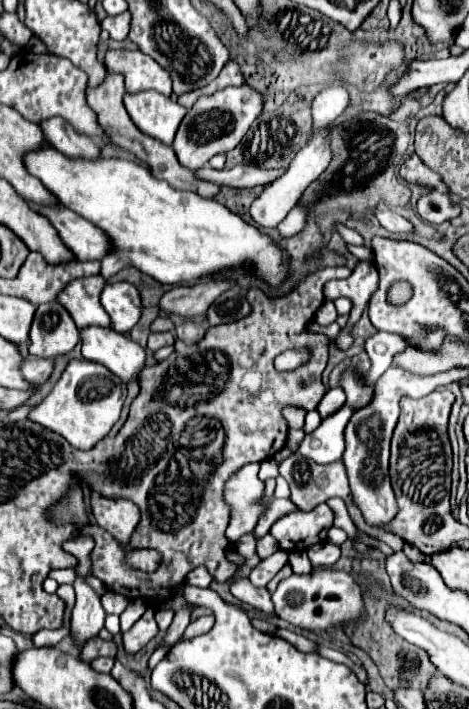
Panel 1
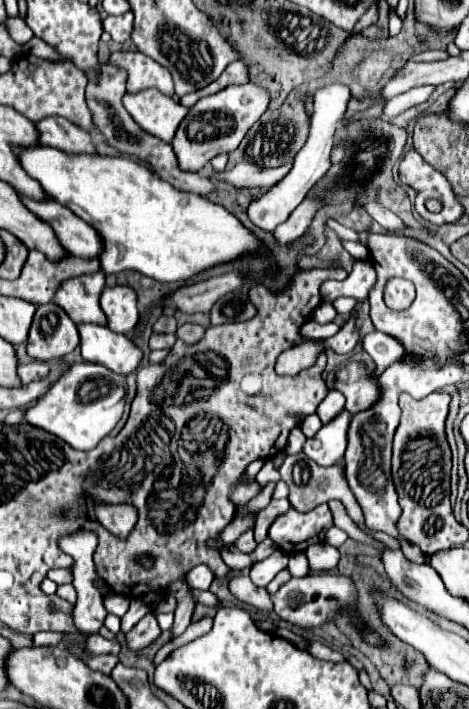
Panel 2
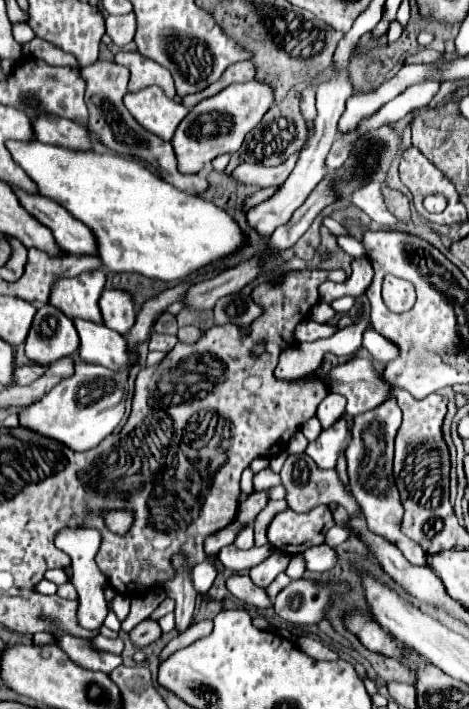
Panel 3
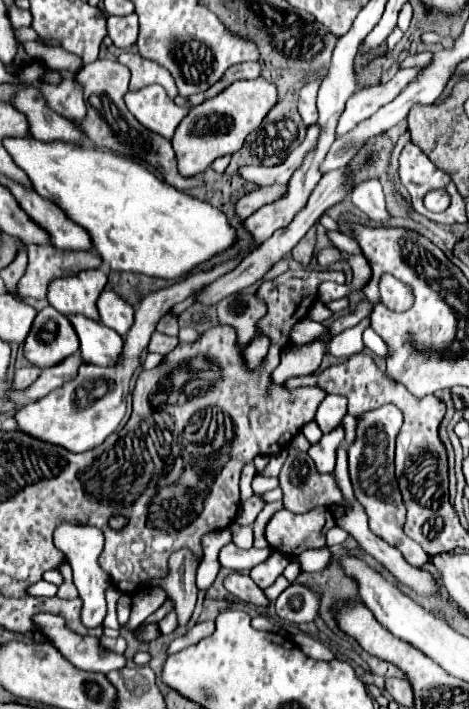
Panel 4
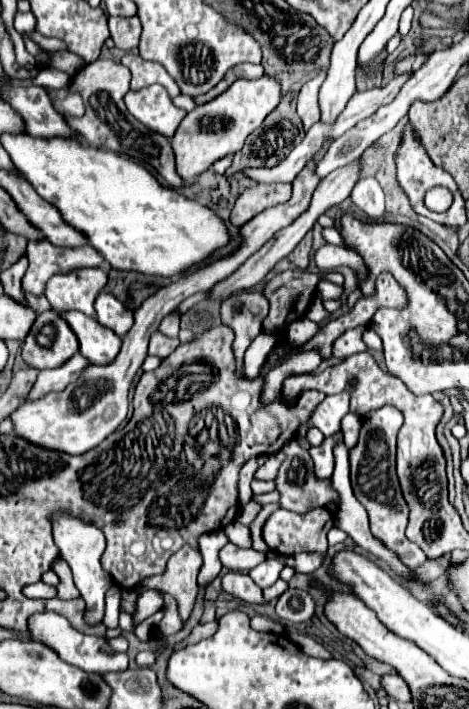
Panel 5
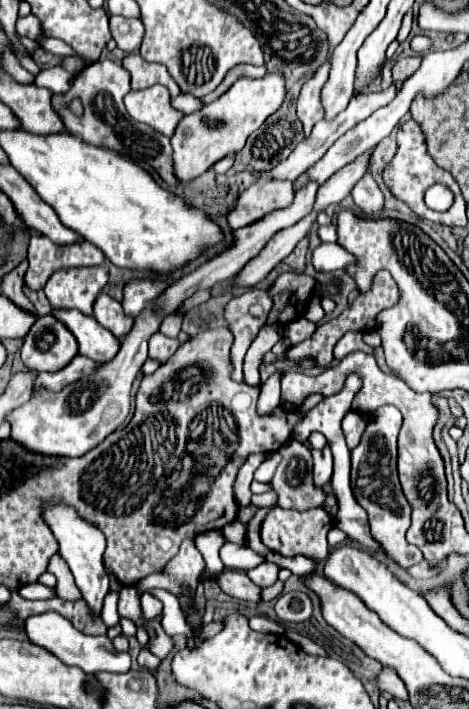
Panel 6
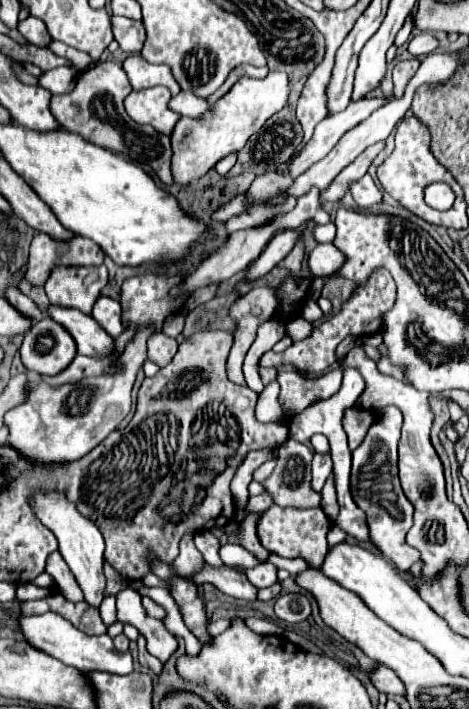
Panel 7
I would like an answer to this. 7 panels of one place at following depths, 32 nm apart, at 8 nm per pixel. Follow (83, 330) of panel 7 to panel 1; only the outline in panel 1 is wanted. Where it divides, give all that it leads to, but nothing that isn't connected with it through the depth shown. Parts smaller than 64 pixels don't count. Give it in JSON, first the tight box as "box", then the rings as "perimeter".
{"box":[80,326,146,382],"perimeter":[[[86,326],[80,330],[80,338],[82,338],[82,356],[90,362],[106,366],[124,382],[138,376],[138,372],[144,368],[146,360],[144,348],[110,328]]]}

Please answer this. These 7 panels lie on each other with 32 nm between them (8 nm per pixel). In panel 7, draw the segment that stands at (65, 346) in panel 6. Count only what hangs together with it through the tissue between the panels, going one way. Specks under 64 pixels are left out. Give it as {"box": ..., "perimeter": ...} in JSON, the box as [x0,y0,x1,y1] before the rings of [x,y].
{"box":[20,316,76,376],"perimeter":[[[46,316],[26,332],[20,354],[26,370],[42,376],[54,376],[74,360],[76,346],[70,334]]]}

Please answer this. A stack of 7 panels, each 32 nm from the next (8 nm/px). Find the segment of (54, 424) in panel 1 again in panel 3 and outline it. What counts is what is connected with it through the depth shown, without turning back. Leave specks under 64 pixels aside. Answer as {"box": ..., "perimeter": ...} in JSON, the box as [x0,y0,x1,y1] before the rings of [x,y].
{"box":[18,362,130,452],"perimeter":[[[80,362],[76,364],[74,376],[62,380],[42,400],[18,412],[20,426],[26,430],[34,430],[36,434],[42,434],[50,440],[62,442],[74,452],[92,450],[92,446],[96,448],[108,434],[114,432],[124,416],[128,376],[130,368],[110,370],[104,366]]]}

